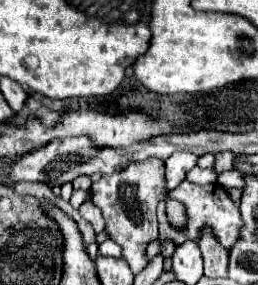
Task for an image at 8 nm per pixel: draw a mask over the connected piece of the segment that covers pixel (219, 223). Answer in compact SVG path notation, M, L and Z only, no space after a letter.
M184 180L178 188L174 188L166 198L176 198L180 200L184 206L186 206L186 212L188 212L188 228L184 230L176 230L168 224L166 220L166 210L164 210L164 200L160 200L158 204L158 224L160 224L160 236L158 240L164 242L164 240L170 240L174 246L180 246L184 244L186 240L194 240L198 242L202 238L202 232L204 228L210 228L214 238L220 242L220 246L230 252L234 242L240 238L240 228L242 228L242 216L240 216L240 208L232 202L230 194L220 186L220 184L206 184L206 186L198 186L198 184L192 184L188 180Z

